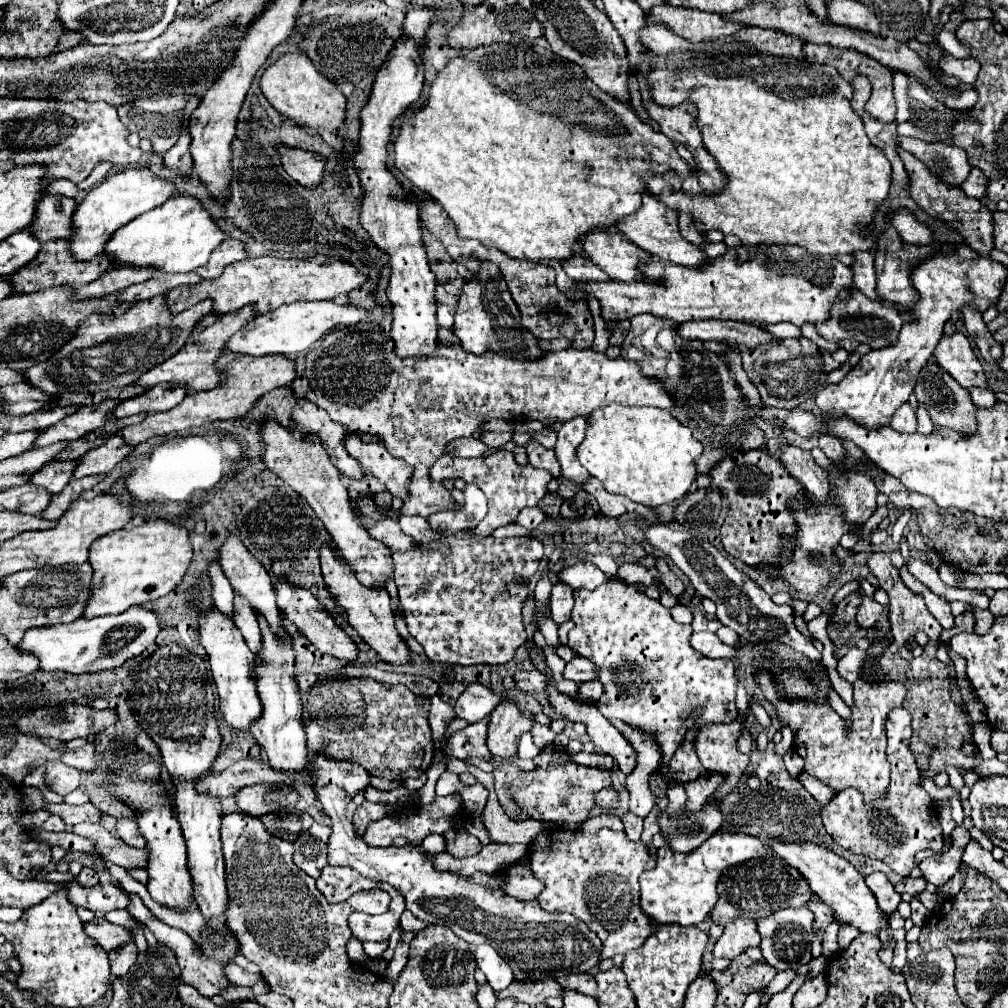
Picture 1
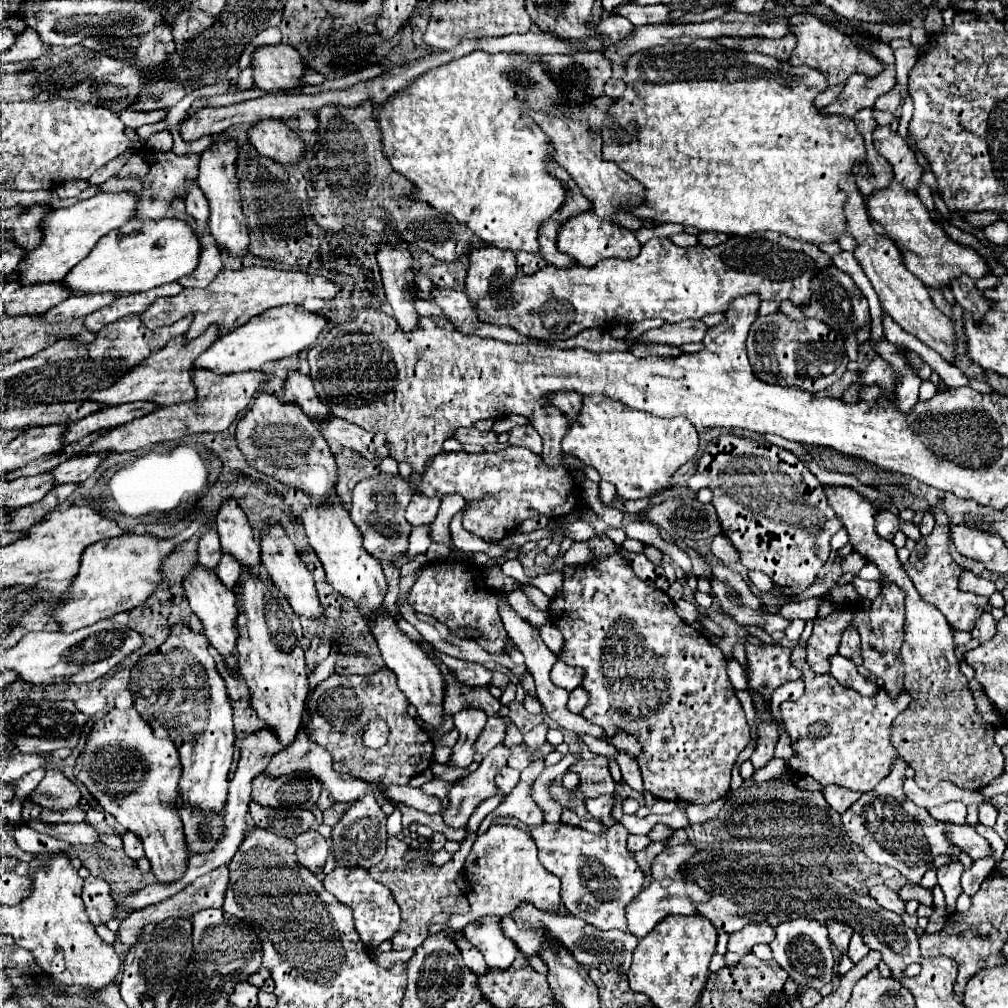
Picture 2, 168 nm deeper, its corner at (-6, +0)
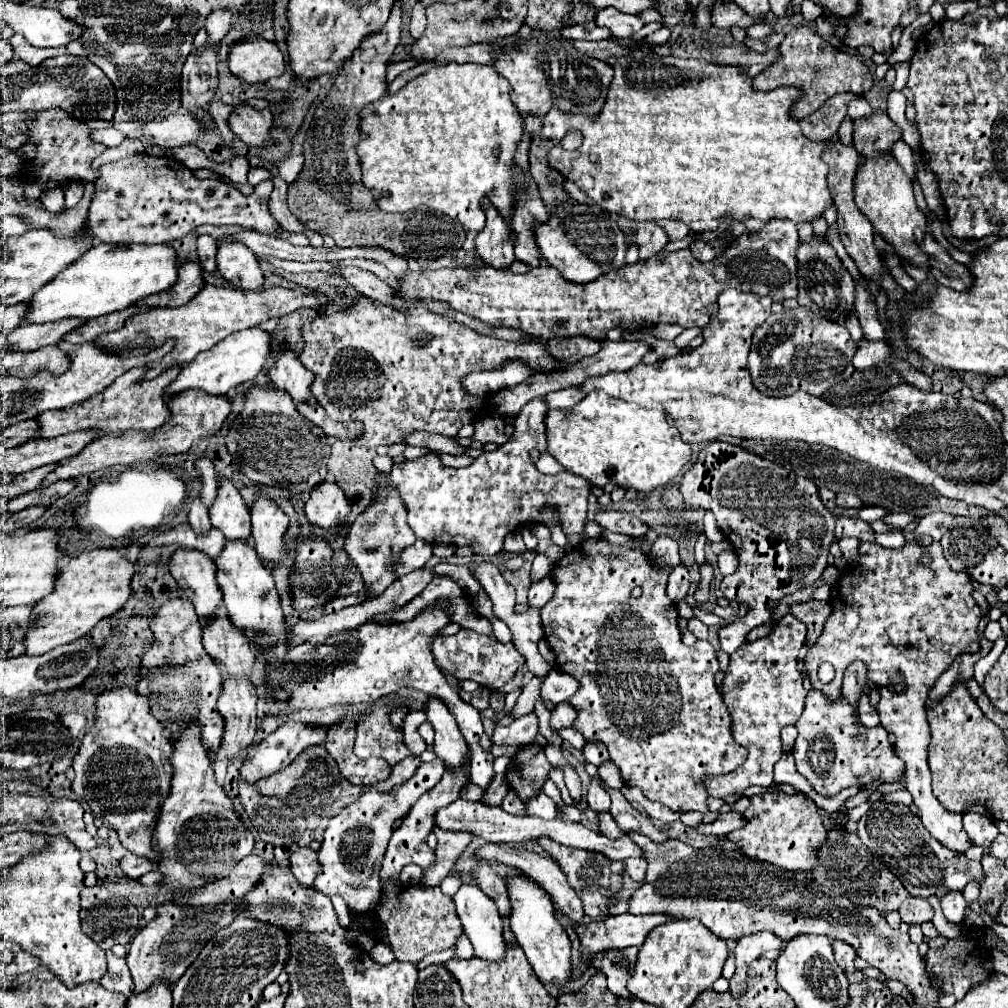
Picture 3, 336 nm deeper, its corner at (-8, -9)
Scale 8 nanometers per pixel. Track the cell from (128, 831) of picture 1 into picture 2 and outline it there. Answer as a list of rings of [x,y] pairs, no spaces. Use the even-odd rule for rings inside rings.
[[[125,832],[123,834],[123,852],[131,858],[131,860],[139,860],[143,858],[143,844],[141,840],[133,834],[133,832]]]

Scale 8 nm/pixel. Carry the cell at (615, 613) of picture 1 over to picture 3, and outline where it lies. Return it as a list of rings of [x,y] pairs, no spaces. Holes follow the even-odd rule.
[[[585,539],[563,555],[551,573],[557,589],[553,599],[541,609],[541,619],[545,639],[555,651],[557,667],[581,683],[579,691],[569,699],[579,711],[573,727],[585,739],[605,743],[623,781],[641,789],[649,801],[659,801],[679,813],[709,813],[705,779],[737,769],[749,753],[731,735],[729,709],[715,685],[715,673],[719,671],[715,649],[709,641],[699,641],[693,647],[681,641],[677,605],[665,593],[669,573],[653,569],[649,557],[641,553],[641,539],[635,539],[633,547]],[[635,587],[643,589],[639,597],[631,597]]]

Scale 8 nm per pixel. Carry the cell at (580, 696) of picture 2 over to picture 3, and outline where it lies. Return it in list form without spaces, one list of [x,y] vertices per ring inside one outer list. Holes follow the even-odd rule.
[[[561,703],[551,713],[551,727],[553,727],[553,731],[557,731],[561,727],[571,727],[575,719],[577,719],[577,711],[573,709],[573,705]]]

